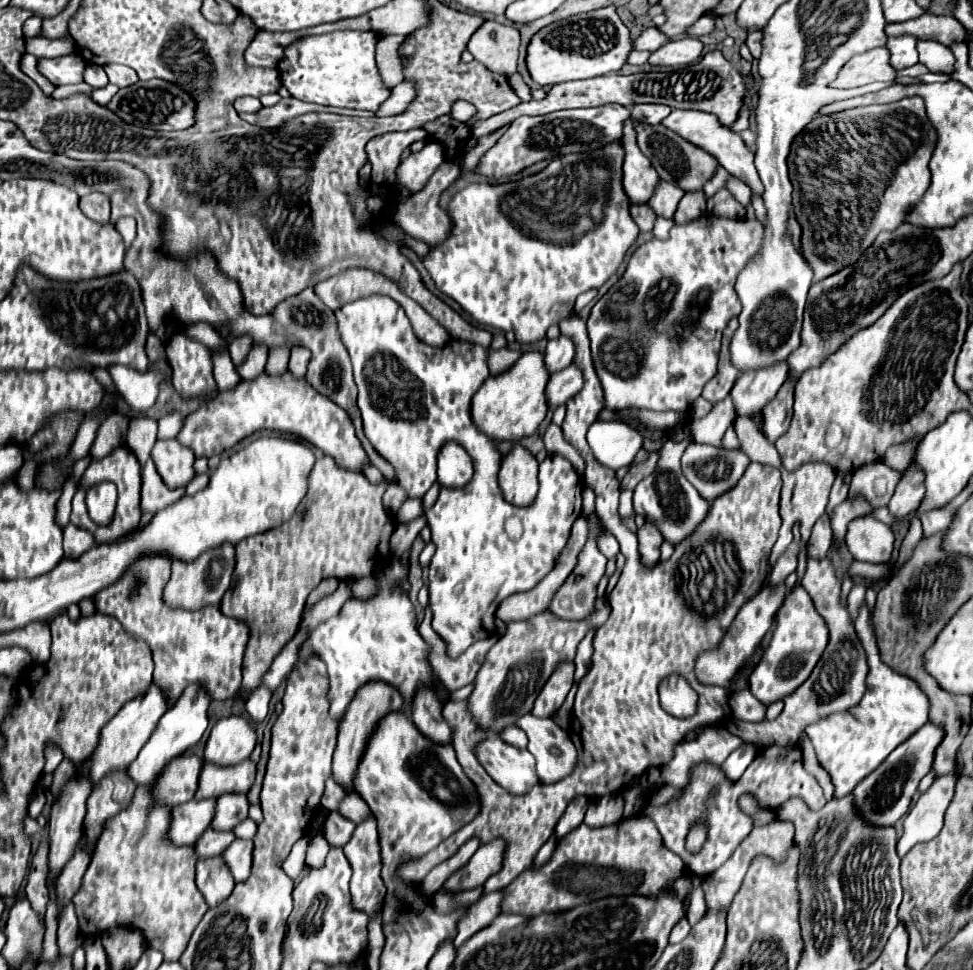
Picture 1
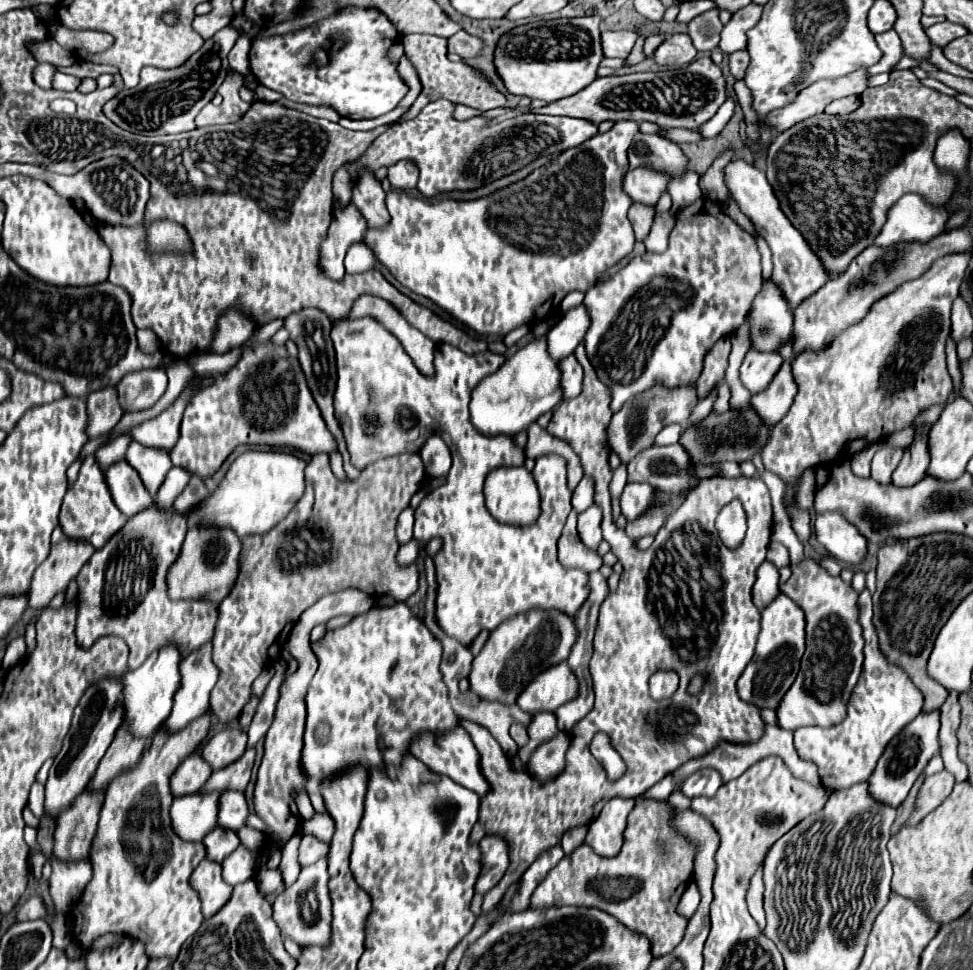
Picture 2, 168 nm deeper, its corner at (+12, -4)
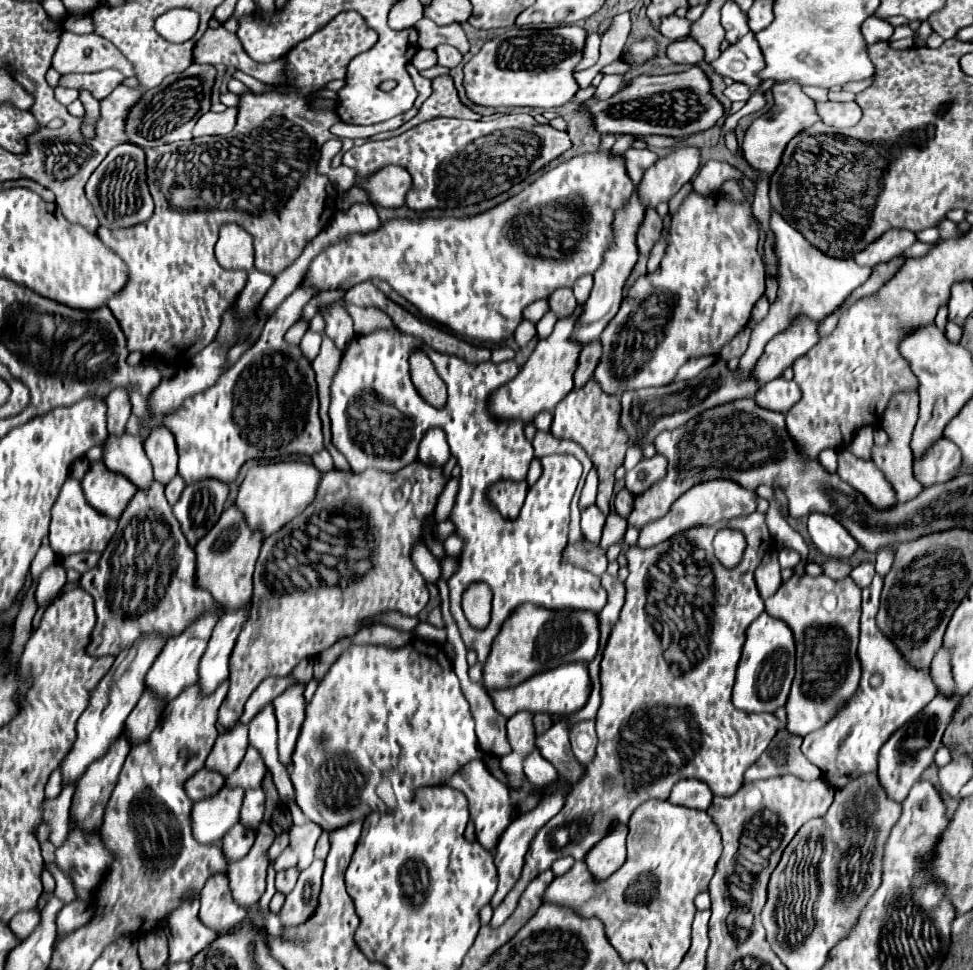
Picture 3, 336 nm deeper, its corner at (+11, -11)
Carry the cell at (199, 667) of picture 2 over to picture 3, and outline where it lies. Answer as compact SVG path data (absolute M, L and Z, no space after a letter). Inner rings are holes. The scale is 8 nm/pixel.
M249 605L241 607L241 611L229 611L225 613L223 621L219 621L211 633L211 639L207 643L205 653L199 659L199 689L203 695L213 693L223 681L229 679L229 653L235 645L235 639L239 635L239 629L247 617Z

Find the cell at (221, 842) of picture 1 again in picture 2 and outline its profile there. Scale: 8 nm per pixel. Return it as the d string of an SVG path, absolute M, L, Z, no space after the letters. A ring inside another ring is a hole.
M222 826L214 828L206 838L204 838L204 846L206 846L206 856L214 862L222 862L228 854L232 854L232 850L236 850L240 846L240 838L236 834L236 830L224 830Z

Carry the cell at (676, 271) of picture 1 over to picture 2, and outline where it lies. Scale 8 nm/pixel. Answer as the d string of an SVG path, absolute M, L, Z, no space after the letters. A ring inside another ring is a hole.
M704 198L676 216L666 252L636 256L612 278L592 284L584 298L592 318L586 352L598 378L612 390L612 412L654 384L672 388L698 380L708 350L744 324L760 288L756 238L724 214L720 204L712 202L712 214L708 214ZM656 310L674 310L658 342Z

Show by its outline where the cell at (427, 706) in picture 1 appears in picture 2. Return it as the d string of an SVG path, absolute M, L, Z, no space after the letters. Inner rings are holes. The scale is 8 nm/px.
M464 728L452 730L450 734L446 734L442 738L434 736L434 734L422 734L420 738L416 738L416 742L412 742L410 750L430 770L452 778L456 784L476 792L480 798L484 798L484 794L488 792L488 782L484 782L484 776L480 774L480 754L476 754L476 746L472 744L472 738L468 736L468 732Z

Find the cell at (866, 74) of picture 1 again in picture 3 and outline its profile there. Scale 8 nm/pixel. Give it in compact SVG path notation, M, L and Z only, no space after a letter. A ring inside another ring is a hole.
M789 81L789 85L777 85L773 87L773 97L775 97L775 105L763 113L761 117L757 117L751 127L745 133L745 141L743 141L743 155L749 161L749 165L753 165L757 171L771 175L773 169L777 169L777 161L781 161L781 153L785 149L785 145L803 129L807 129L809 125L817 123L821 117L815 109L815 101L805 95L799 85L793 85Z

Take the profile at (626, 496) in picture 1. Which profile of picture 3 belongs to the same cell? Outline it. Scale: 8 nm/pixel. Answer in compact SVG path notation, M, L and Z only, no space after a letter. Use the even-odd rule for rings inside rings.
M635 445L635 447L629 447L627 449L627 457L625 457L625 463L623 463L623 467L625 467L625 471L631 471L639 461L641 461L641 457L643 457L643 453L641 453L641 447L639 445Z

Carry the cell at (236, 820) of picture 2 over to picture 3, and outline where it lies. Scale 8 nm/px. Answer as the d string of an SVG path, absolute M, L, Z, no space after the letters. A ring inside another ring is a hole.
M261 789L247 791L243 805L241 805L239 823L247 829L257 829L261 819L263 819L263 805L265 805L265 795Z

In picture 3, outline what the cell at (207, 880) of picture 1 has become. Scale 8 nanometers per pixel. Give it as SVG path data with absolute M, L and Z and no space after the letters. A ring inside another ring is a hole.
M215 873L207 879L205 887L201 889L199 901L199 919L217 933L235 927L247 915L247 911L233 901L225 873Z

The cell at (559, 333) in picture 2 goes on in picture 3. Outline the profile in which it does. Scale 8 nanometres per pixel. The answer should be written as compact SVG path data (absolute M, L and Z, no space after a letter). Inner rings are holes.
M637 191L633 193L629 205L625 205L625 209L617 211L615 217L615 243L609 249L609 253L605 253L605 261L601 265L601 269L597 269L595 273L595 285L593 291L589 295L589 299L583 303L583 311L575 321L573 327L573 341L577 341L579 345L587 345L589 341L597 341L601 331L605 329L605 323L609 323L613 319L613 313L617 313L619 305L621 305L621 297L623 297L623 285L637 261L637 247L635 247L635 233L641 225L641 217L645 213L645 207L641 205Z

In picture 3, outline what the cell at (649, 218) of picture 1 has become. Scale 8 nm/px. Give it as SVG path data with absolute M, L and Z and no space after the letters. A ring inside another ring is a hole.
M649 209L645 211L645 219L637 231L637 249L639 253L643 255L649 255L651 247L655 245L655 241L659 239L659 233L661 233L661 217L655 209Z

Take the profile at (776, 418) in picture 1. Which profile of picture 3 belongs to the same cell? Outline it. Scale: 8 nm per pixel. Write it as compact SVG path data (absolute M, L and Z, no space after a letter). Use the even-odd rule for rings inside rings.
M785 377L769 381L755 395L759 407L777 413L787 413L799 399L801 399L799 385L795 381L787 381Z

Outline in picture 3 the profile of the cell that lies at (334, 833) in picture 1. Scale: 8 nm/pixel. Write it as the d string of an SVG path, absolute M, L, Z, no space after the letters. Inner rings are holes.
M291 867L291 869L285 869L285 871L279 871L277 873L277 891L281 891L281 893L289 893L289 891L293 891L293 887L295 887L295 883L297 883L297 879L299 879L299 869L297 867Z

